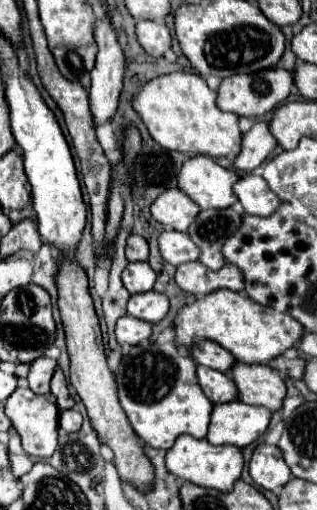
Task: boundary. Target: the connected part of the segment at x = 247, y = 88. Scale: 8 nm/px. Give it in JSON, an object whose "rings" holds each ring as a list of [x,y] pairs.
{"rings":[[[274,67],[274,69],[264,69],[252,75],[232,75],[222,79],[218,87],[218,107],[222,111],[230,111],[236,115],[248,115],[248,117],[260,117],[274,107],[278,107],[288,95],[294,85],[294,77],[290,71]]]}

